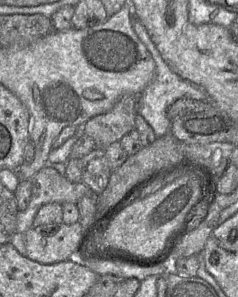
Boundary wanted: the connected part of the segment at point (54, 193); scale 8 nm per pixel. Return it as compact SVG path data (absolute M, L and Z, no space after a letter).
M44 166L31 179L32 195L27 208L17 214L16 232L33 227L38 209L47 203L73 203L84 196L96 194L82 182L74 183L51 166Z

